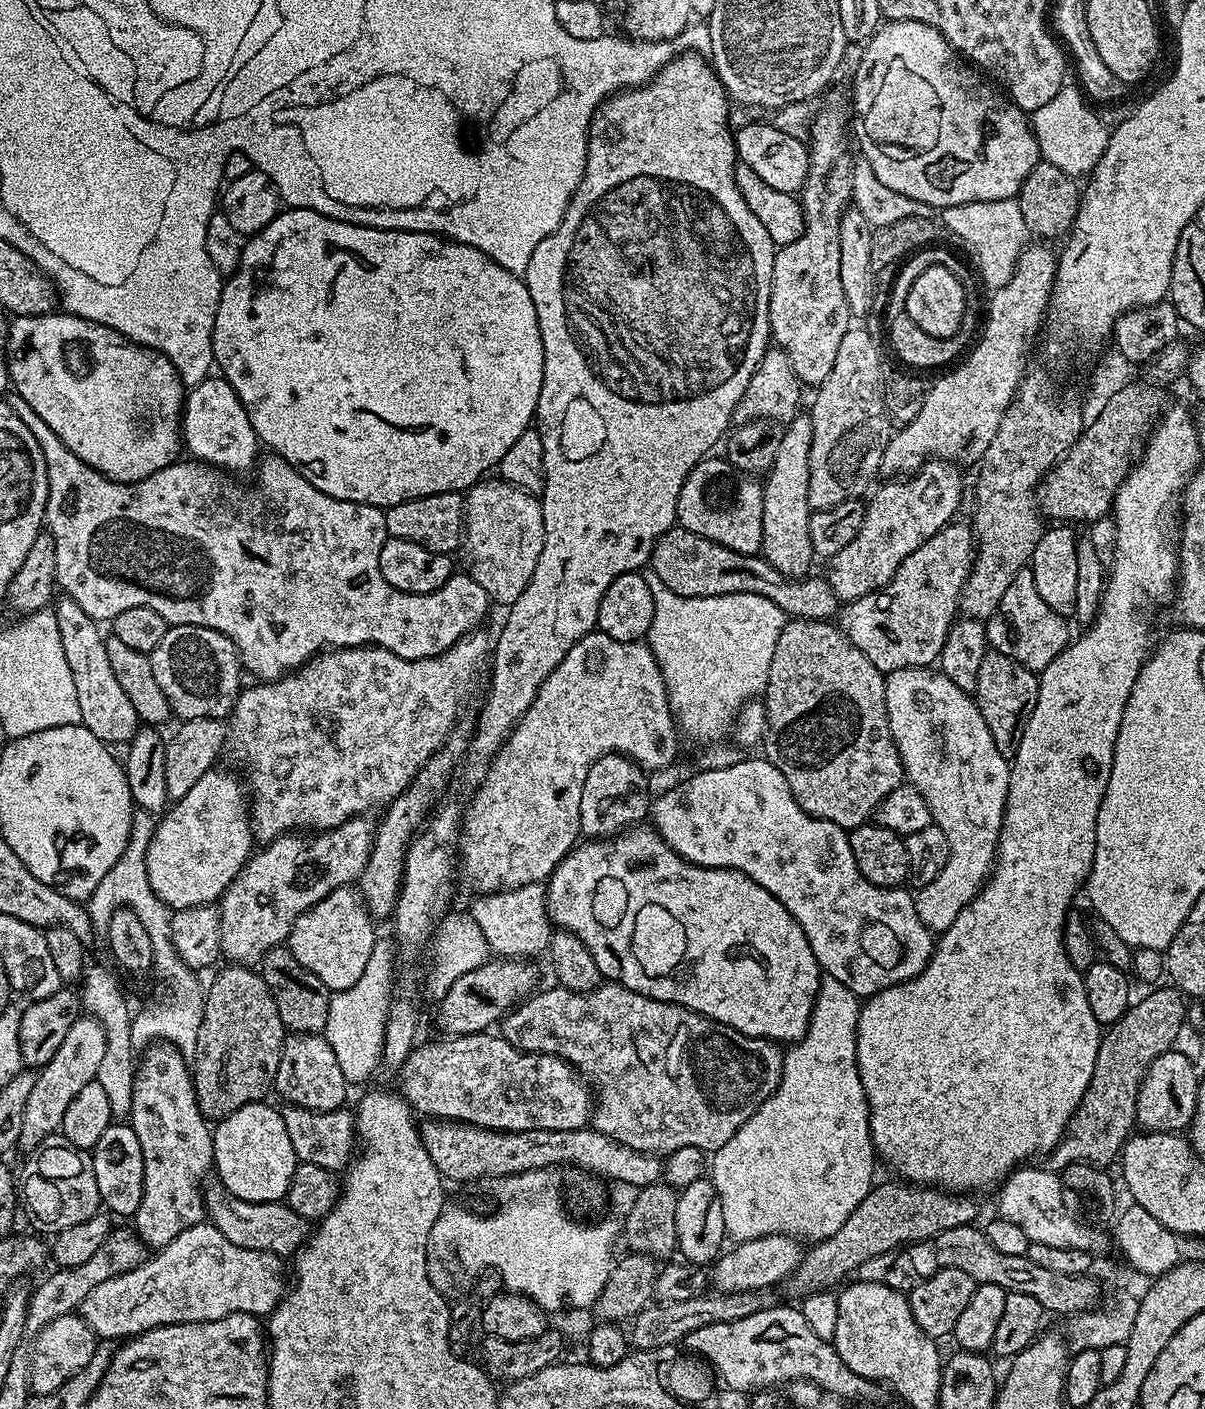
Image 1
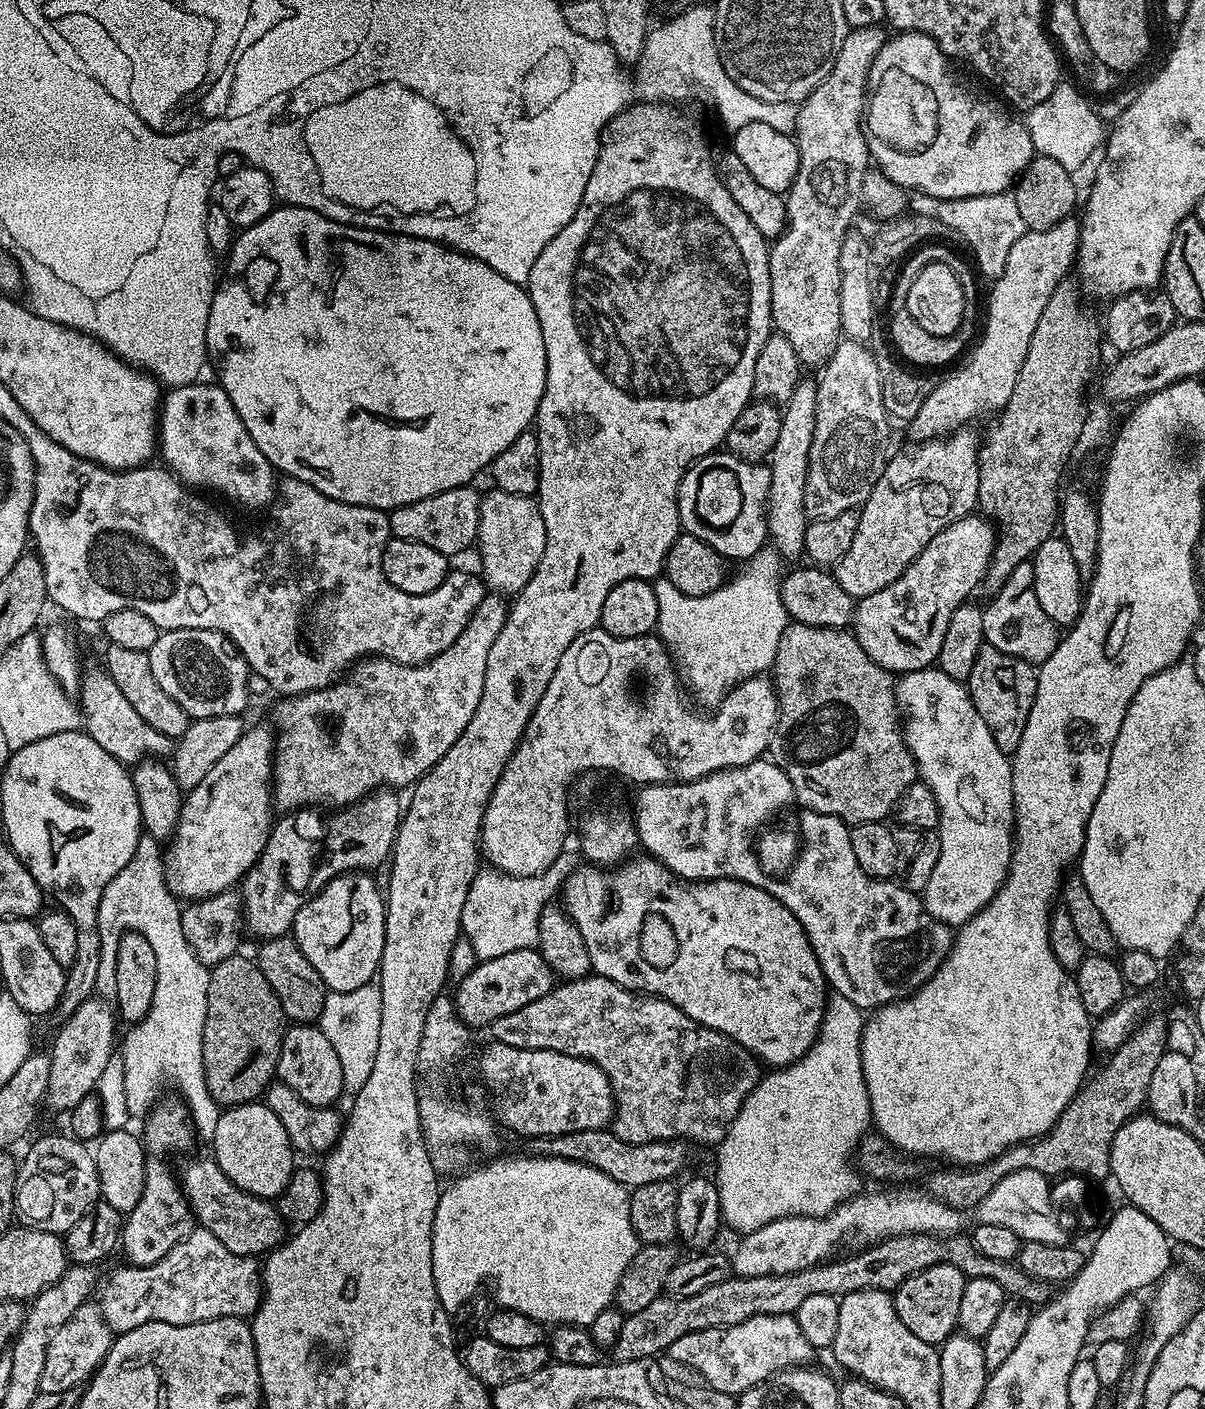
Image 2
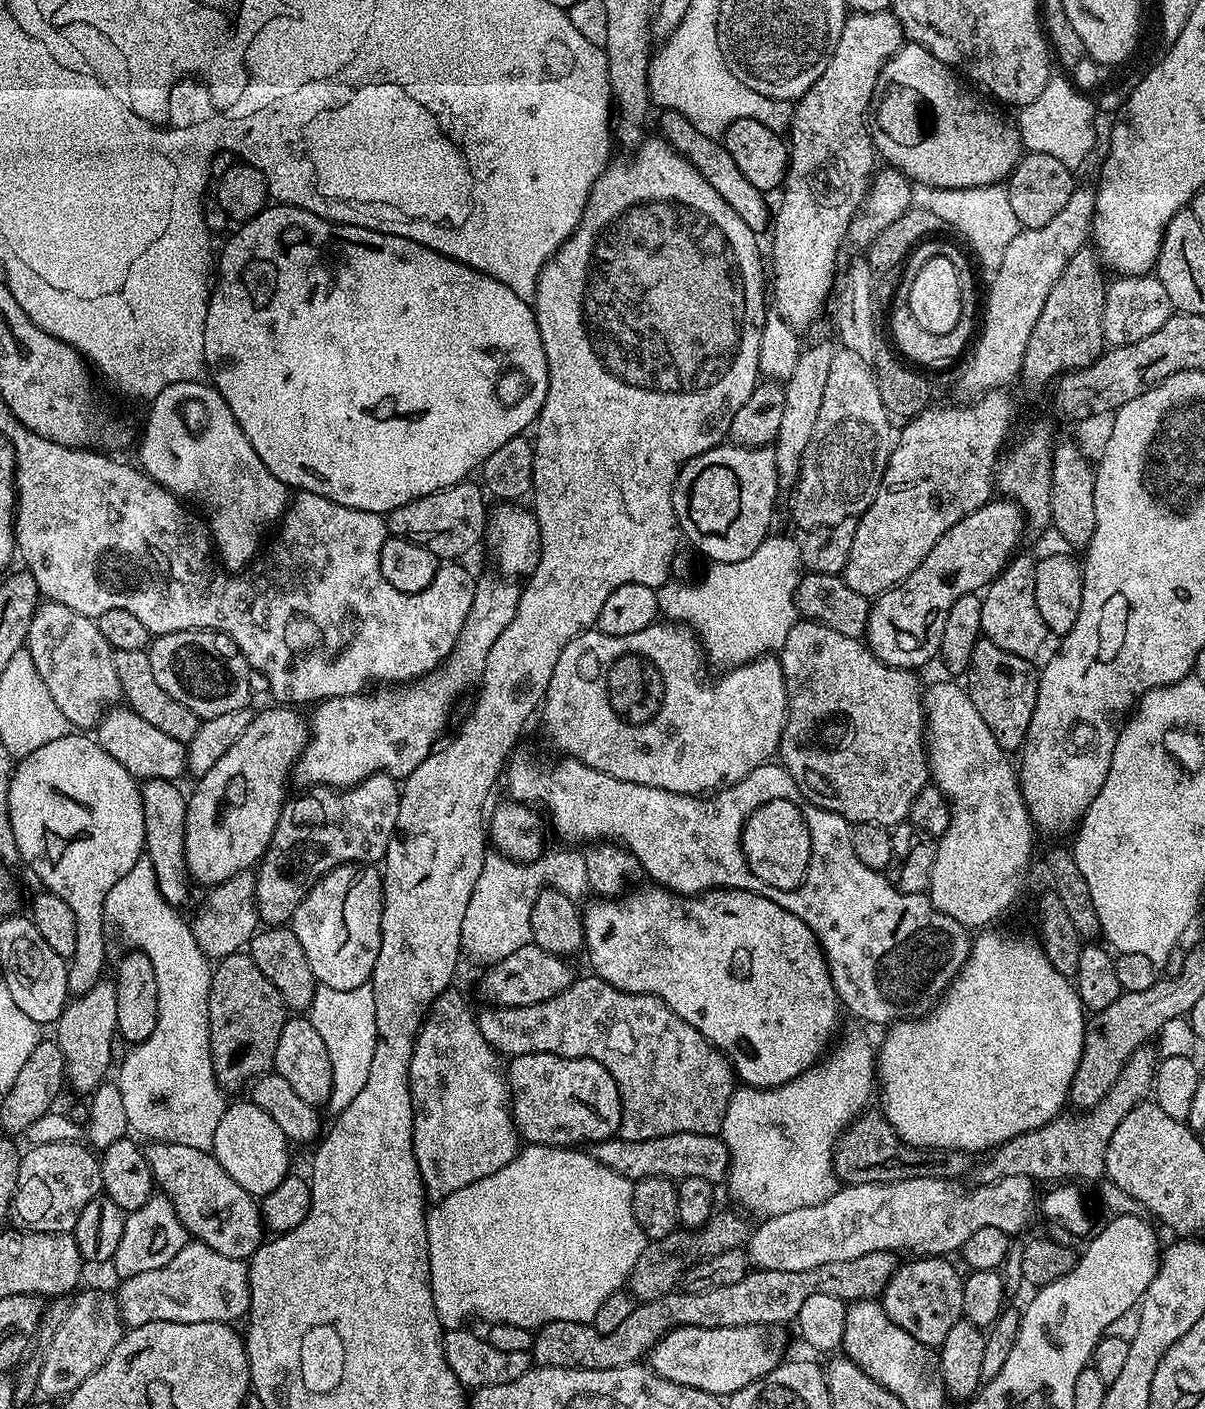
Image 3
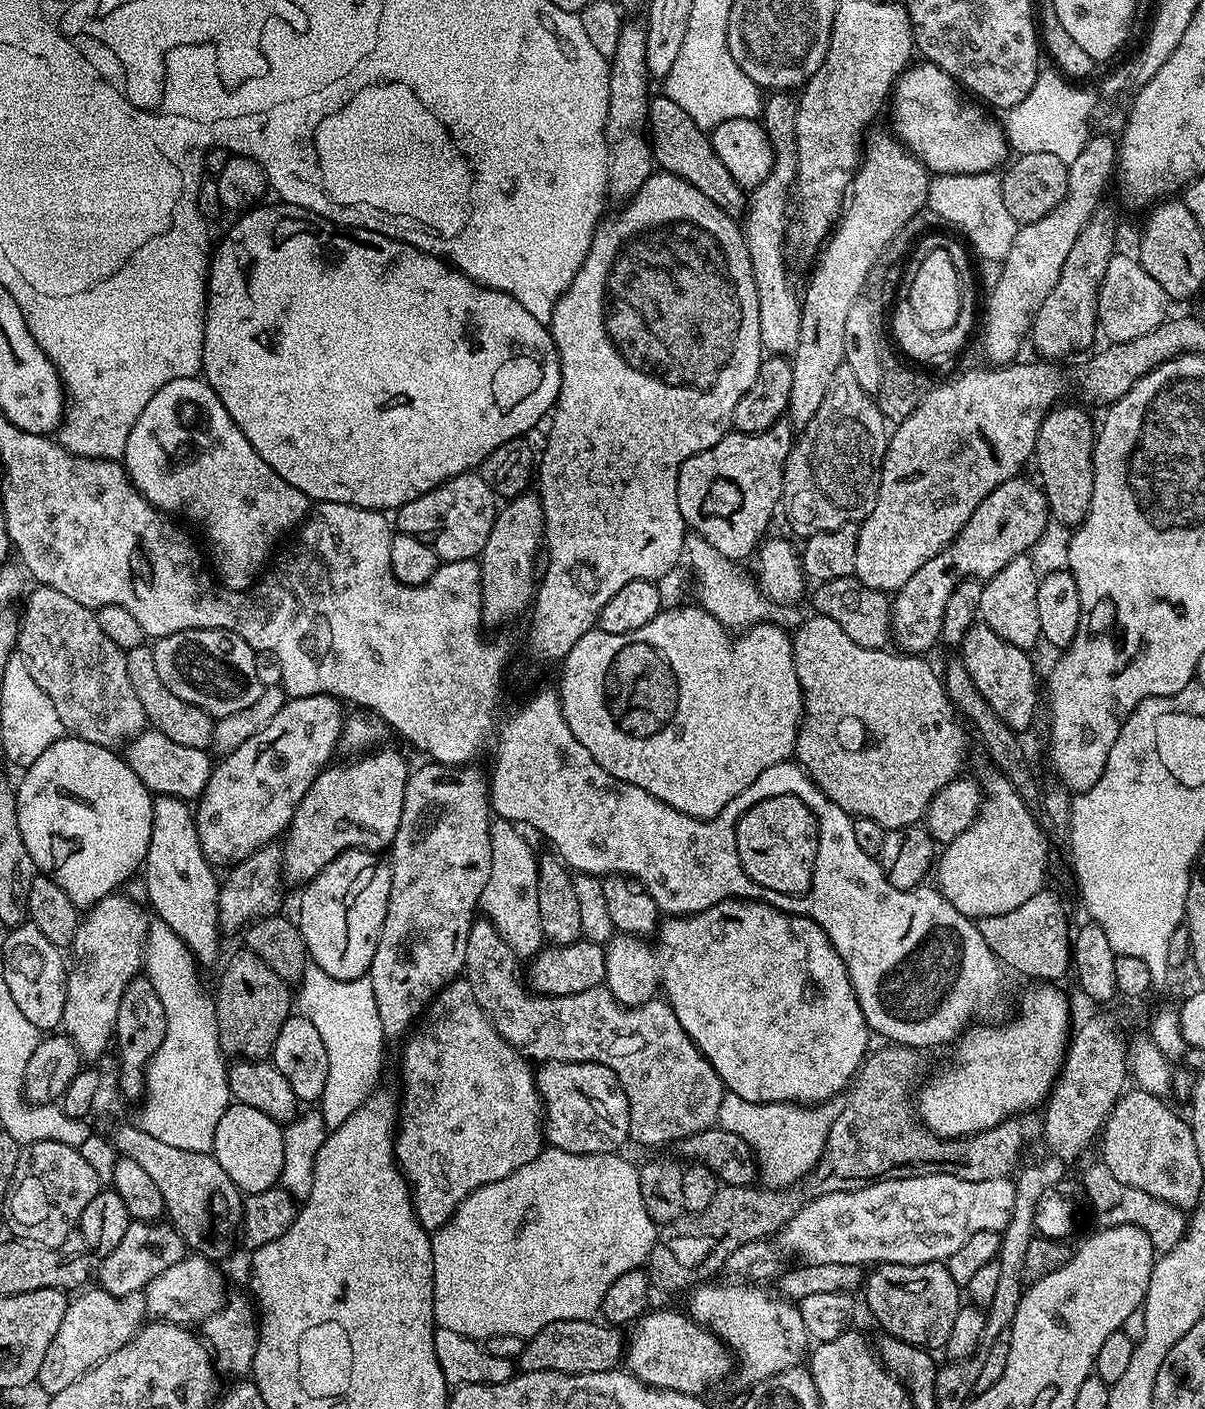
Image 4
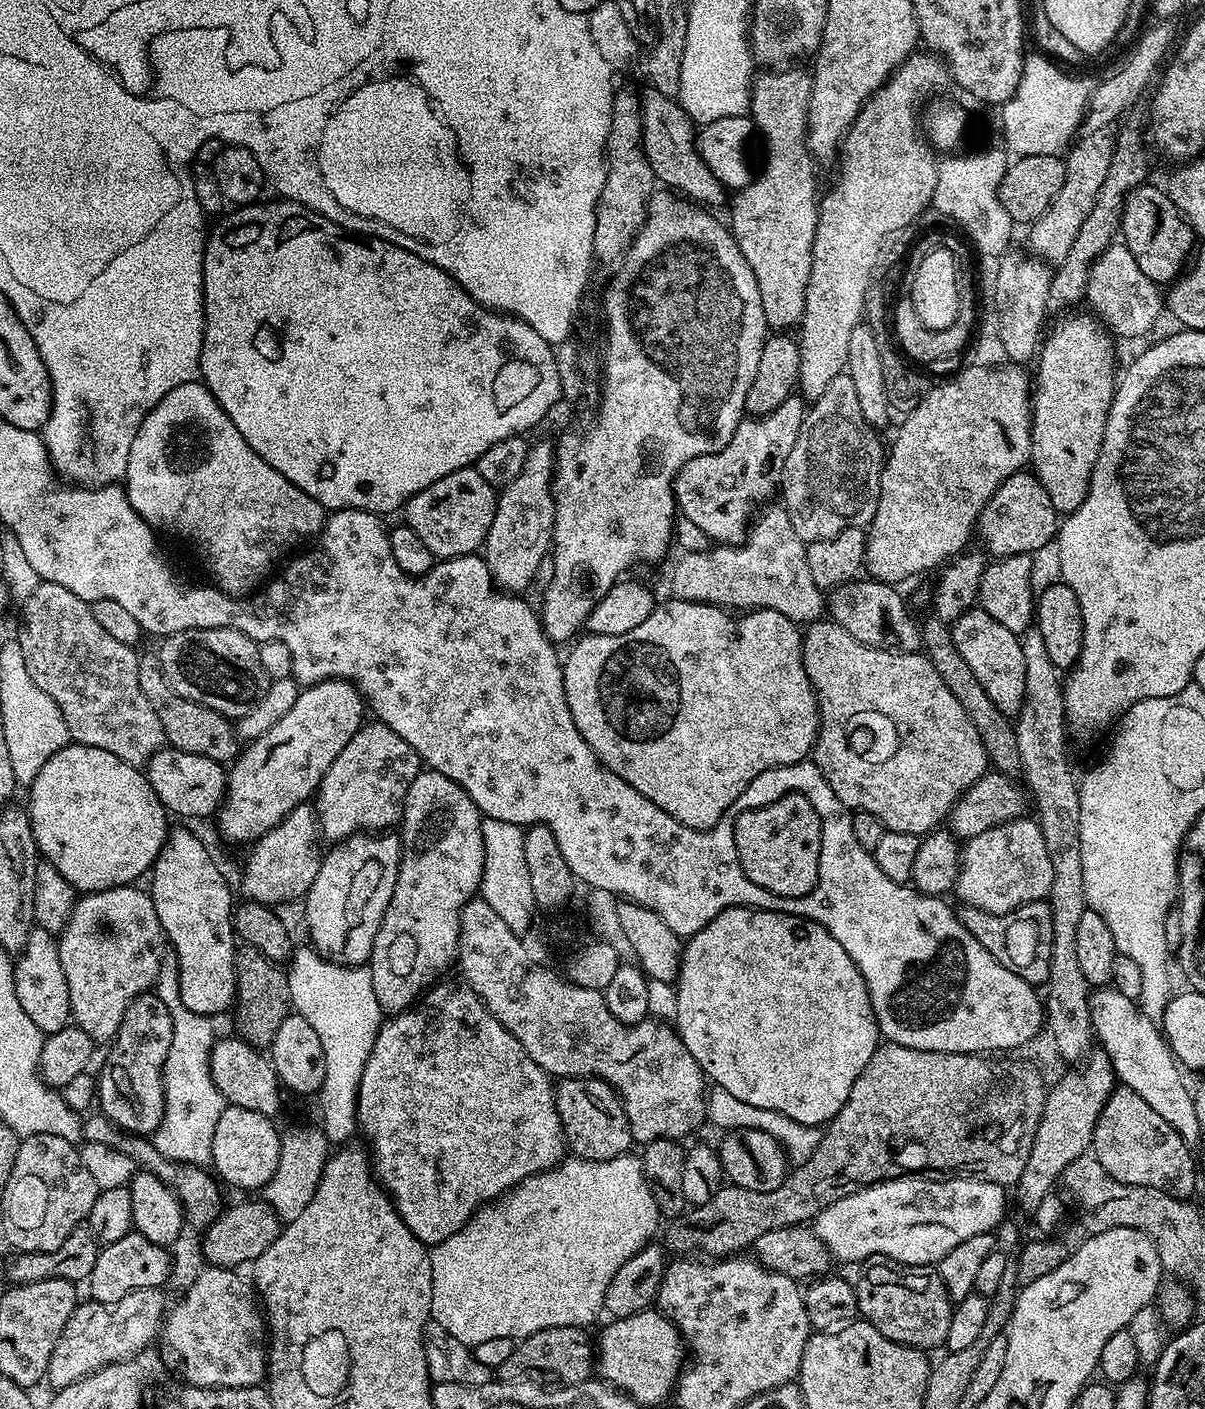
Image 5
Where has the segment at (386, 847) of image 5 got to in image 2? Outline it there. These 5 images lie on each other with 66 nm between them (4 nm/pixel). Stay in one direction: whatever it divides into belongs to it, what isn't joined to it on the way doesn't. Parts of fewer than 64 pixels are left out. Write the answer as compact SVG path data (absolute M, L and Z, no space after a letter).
M367 871L346 872L336 876L321 892L308 897L298 910L292 923L290 933L297 946L306 954L306 962L318 970L318 978L322 978L328 992L349 992L358 990L358 986L366 986L377 979L382 958L382 946L386 926L384 925L385 897L382 888L371 880Z

